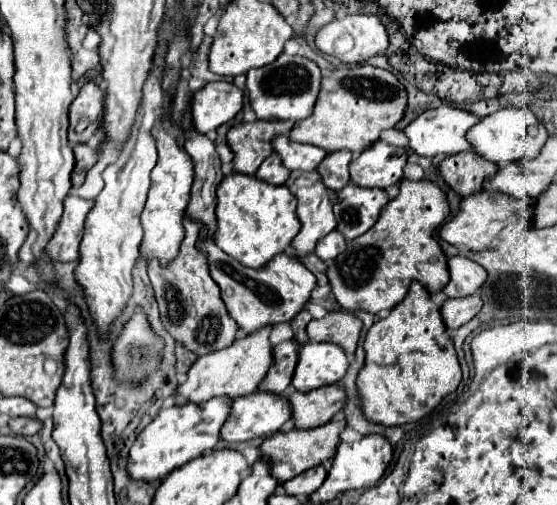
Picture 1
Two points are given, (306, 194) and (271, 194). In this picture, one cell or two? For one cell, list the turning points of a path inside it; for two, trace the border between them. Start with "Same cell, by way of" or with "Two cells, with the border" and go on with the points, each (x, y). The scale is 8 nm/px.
Two cells, with the border (286, 184), (286, 187), (297, 199), (296, 213), (301, 223), (300, 232), (292, 241), (291, 246)

